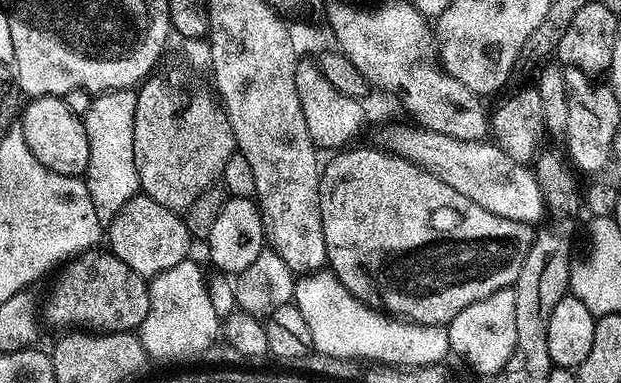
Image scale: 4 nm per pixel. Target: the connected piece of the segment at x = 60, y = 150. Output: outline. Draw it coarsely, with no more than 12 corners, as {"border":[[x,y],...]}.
{"border":[[62,97],[30,99],[21,125],[45,168],[86,175],[87,129]]}

